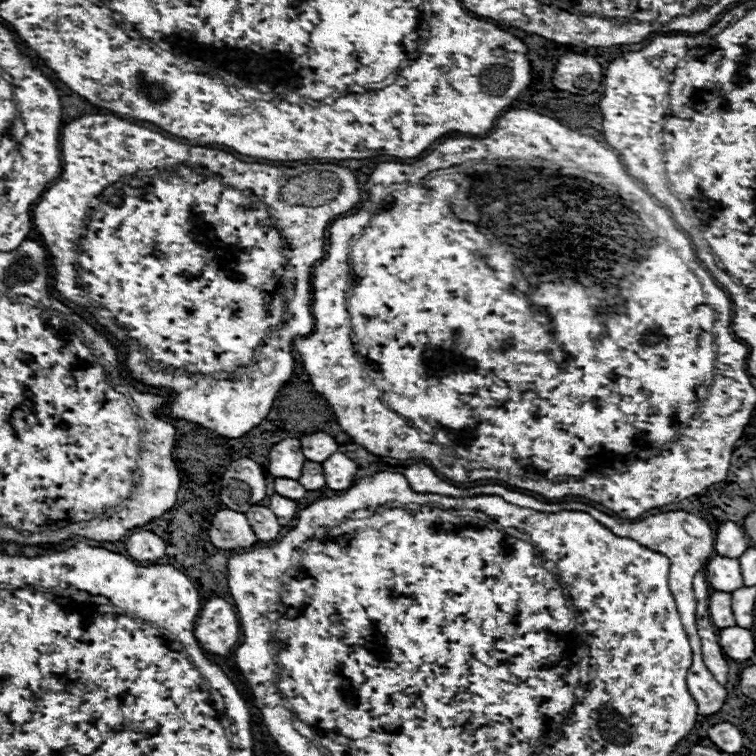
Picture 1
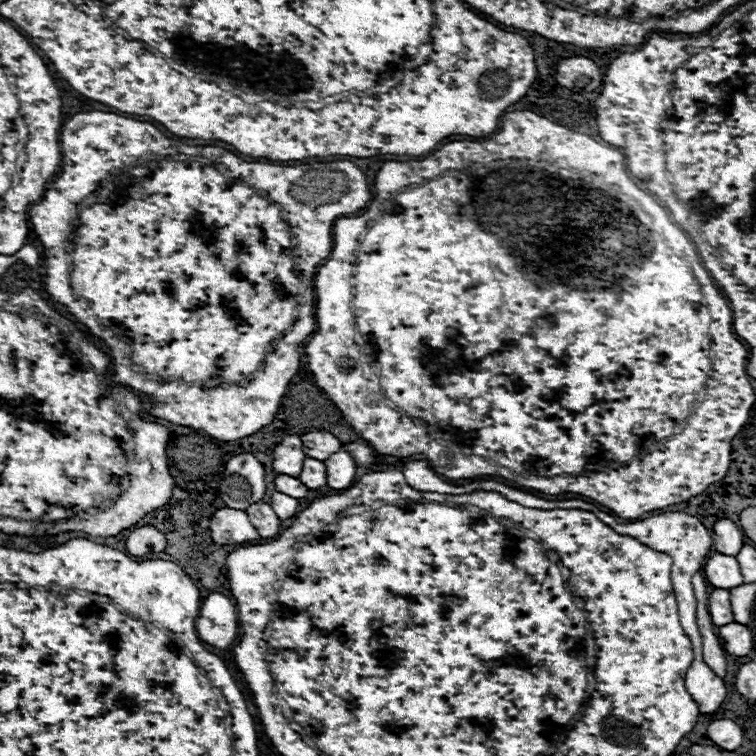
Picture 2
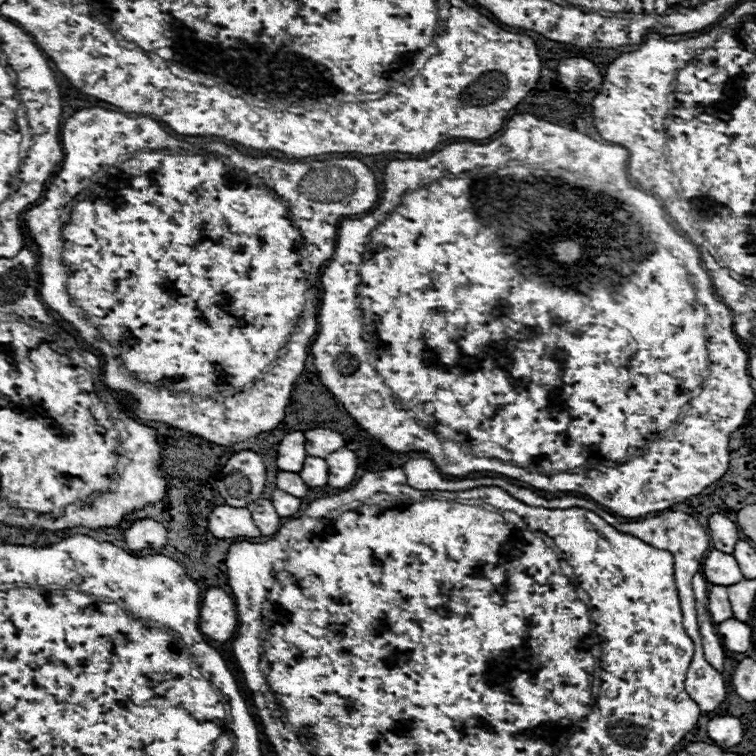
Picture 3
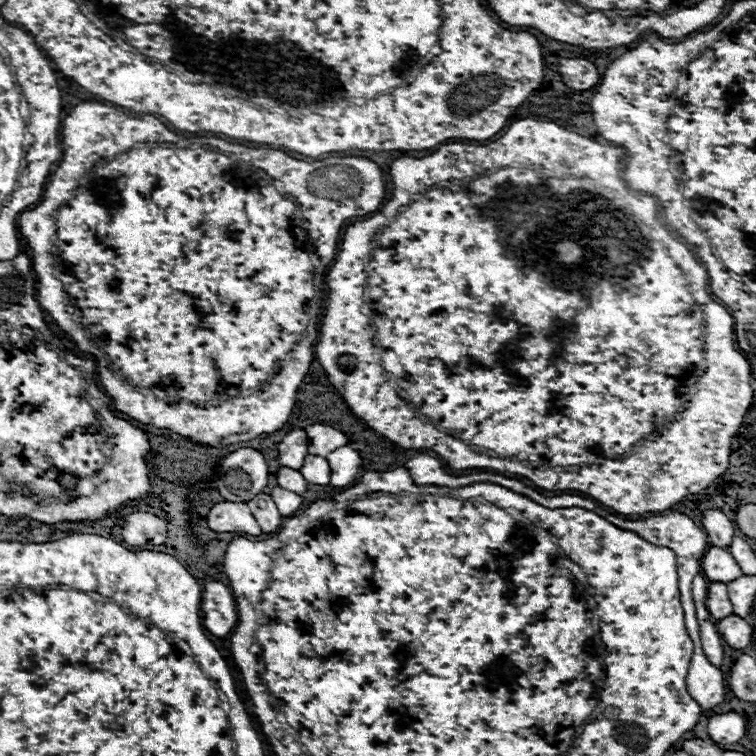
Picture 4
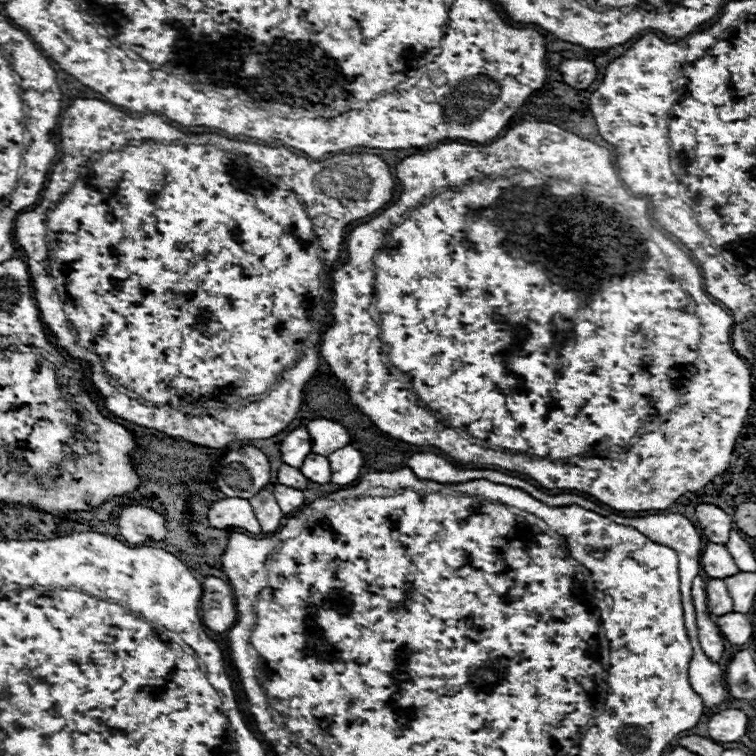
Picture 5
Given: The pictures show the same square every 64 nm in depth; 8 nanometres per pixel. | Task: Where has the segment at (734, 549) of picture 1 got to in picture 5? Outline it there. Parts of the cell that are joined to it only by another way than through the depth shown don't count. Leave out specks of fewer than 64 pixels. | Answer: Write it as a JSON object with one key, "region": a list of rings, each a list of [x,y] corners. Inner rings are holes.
{"region":[[[698,504],[696,506],[696,520],[702,536],[708,542],[728,542],[732,530],[732,518],[714,504]]]}

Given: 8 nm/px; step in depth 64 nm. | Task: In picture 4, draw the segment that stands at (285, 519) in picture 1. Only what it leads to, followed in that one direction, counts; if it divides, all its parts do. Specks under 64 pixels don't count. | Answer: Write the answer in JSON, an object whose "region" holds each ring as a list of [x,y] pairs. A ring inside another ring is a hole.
{"region":[[[280,486],[274,488],[272,498],[274,498],[274,502],[276,502],[276,506],[278,506],[278,512],[280,512],[282,516],[292,516],[292,514],[302,506],[302,500],[304,500],[300,494],[294,494],[294,492],[284,490],[284,488],[280,488]]]}

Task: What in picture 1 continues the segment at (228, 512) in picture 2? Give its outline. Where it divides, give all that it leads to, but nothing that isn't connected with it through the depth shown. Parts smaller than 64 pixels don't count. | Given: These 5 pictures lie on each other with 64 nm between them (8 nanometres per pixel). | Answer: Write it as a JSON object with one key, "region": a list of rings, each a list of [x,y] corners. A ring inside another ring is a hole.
{"region":[[[226,508],[216,512],[212,518],[210,542],[222,550],[234,550],[234,548],[254,546],[258,538],[252,526],[248,524],[248,518],[244,512],[234,512]]]}

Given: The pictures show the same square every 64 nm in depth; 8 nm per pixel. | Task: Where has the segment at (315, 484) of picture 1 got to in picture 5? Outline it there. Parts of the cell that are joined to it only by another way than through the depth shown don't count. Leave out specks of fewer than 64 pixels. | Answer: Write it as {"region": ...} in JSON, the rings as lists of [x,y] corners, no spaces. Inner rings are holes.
{"region":[[[310,454],[310,458],[306,458],[306,462],[302,464],[302,474],[312,480],[312,482],[318,482],[318,484],[326,484],[330,482],[330,462],[326,456],[320,456],[320,454]]]}

